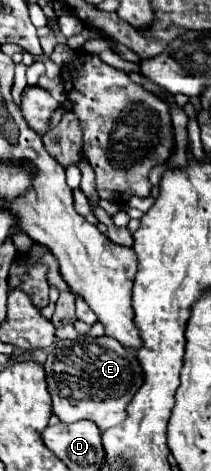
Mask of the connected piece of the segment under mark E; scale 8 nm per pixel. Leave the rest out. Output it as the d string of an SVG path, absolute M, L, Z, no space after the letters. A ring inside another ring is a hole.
M84 337L82 341L56 341L48 353L44 363L48 393L52 397L52 409L60 417L62 423L74 423L80 419L88 419L96 423L102 431L120 425L126 419L126 405L132 401L136 391L140 389L140 381L144 383L144 371L130 349L118 345L118 341L110 337Z

